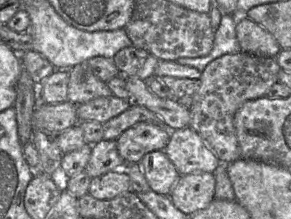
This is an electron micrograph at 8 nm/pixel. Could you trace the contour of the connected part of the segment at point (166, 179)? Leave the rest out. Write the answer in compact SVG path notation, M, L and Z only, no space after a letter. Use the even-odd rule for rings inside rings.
M155 150L145 154L139 164L150 189L160 195L169 196L181 177L164 150Z

